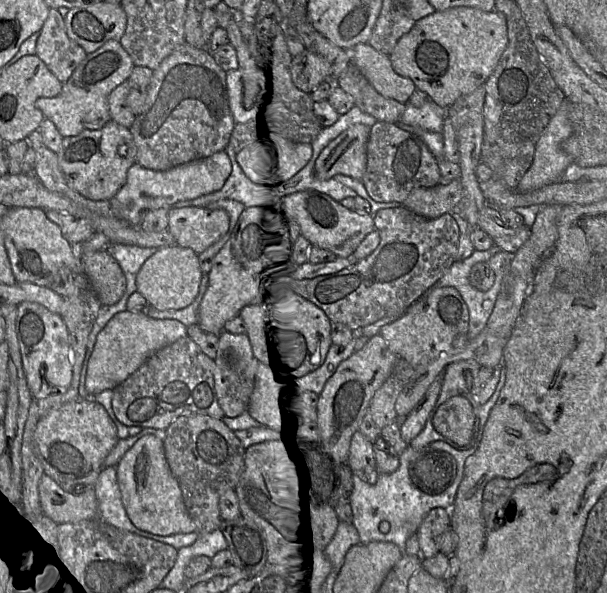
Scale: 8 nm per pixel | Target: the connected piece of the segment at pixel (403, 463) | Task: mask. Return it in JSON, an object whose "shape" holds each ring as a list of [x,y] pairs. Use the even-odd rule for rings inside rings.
{"shape":[[[501,365],[500,376],[494,393],[486,403],[481,405],[478,410],[478,431],[475,439],[464,447],[453,447],[446,441],[434,441],[430,443],[425,451],[431,452],[431,456],[435,459],[449,459],[454,468],[453,481],[439,494],[429,495],[414,486],[409,475],[409,465],[414,453],[411,446],[407,446],[405,451],[399,456],[399,466],[396,471],[391,474],[379,474],[375,484],[369,484],[359,476],[353,474],[353,489],[349,496],[349,503],[352,508],[353,519],[352,524],[356,528],[361,544],[370,542],[392,542],[395,543],[400,551],[405,554],[407,539],[417,532],[424,517],[435,508],[451,509],[454,504],[456,492],[463,478],[464,466],[466,459],[474,454],[481,440],[482,432],[489,416],[490,410],[496,403],[500,391],[505,382],[505,368]],[[381,522],[389,523],[390,528],[387,533],[379,530]]]}

